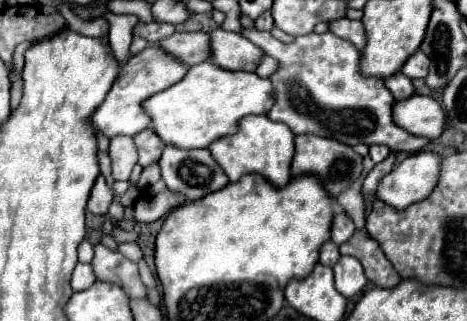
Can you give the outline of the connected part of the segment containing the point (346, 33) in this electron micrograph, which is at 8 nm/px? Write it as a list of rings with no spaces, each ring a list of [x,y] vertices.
[[[340,17],[340,19],[330,21],[330,31],[334,35],[338,35],[340,39],[352,41],[358,51],[364,49],[364,27],[362,27],[362,21],[352,21],[348,17]]]

